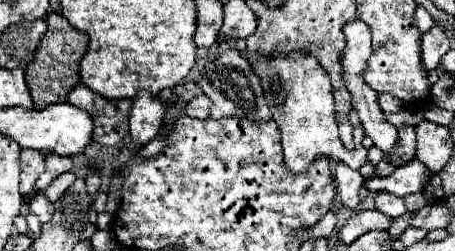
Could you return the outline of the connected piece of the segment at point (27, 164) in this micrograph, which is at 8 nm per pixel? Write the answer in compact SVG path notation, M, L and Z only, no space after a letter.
M22 149L20 153L22 171L20 171L20 193L28 195L34 191L38 175L44 171L44 155L34 149Z

